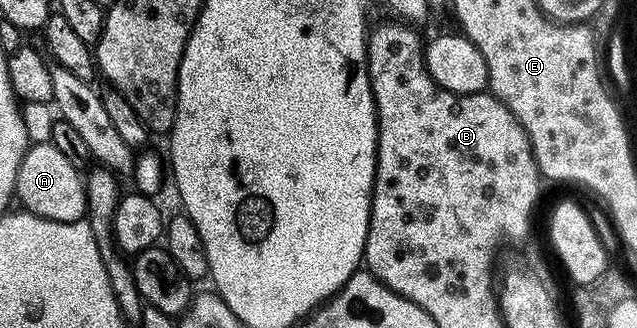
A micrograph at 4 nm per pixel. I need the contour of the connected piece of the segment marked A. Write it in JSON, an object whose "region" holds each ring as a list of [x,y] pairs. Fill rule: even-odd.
{"region":[[[52,142],[34,143],[25,153],[17,171],[16,199],[21,199],[20,207],[43,219],[59,223],[71,223],[86,219],[85,190],[83,176],[77,173],[74,157],[63,154]]]}

